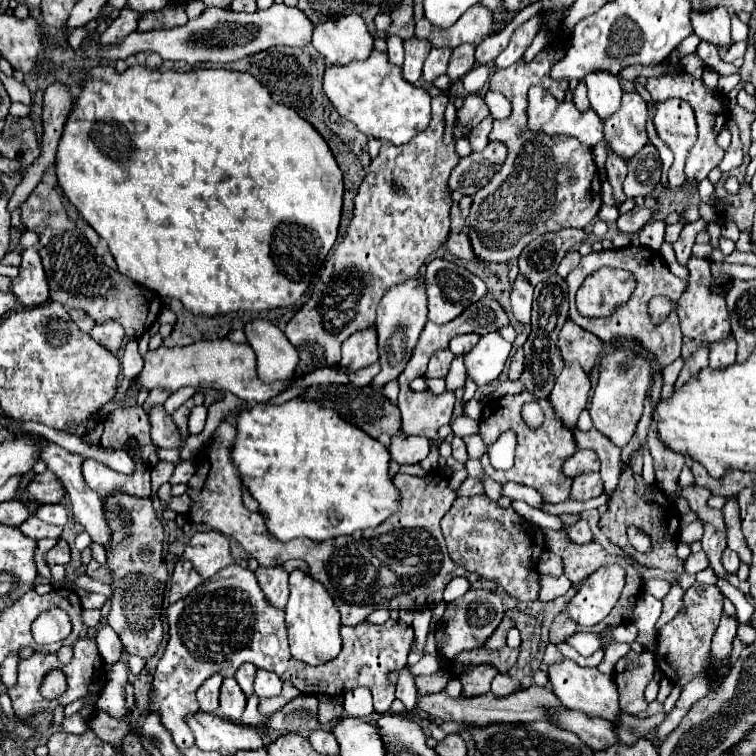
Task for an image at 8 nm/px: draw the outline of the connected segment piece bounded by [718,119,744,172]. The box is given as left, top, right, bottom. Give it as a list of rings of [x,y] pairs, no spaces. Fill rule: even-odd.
[[[729,119],[727,122],[727,128],[732,135],[732,144],[730,144],[730,150],[725,152],[722,162],[718,164],[718,170],[720,172],[730,172],[734,168],[738,168],[743,162],[744,152],[742,151],[742,144],[740,144],[739,129],[736,123]]]

